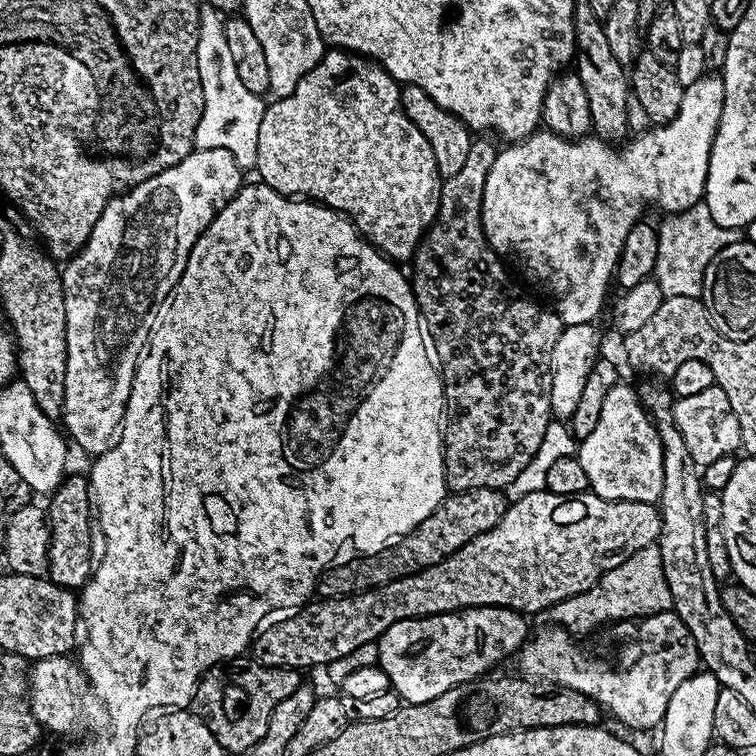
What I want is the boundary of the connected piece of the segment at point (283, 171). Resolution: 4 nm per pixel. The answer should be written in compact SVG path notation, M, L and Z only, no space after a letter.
M347 50L325 51L318 66L314 66L314 70L310 70L310 74L306 74L306 78L302 78L302 82L298 82L298 86L294 86L294 94L273 99L271 101L273 104L269 103L265 107L262 114L262 126L258 126L258 158L254 172L255 175L260 175L257 177L262 183L270 186L276 192L281 192L284 196L307 198L347 216L354 227L359 230L361 236L370 241L389 260L408 262L411 261L412 255L416 253L416 248L420 244L420 239L426 235L429 226L432 225L438 214L442 178L436 169L434 150L430 150L430 142L426 142L422 130L418 130L418 126L414 126L414 122L410 122L410 118L406 118L406 114L402 110L400 90L401 85L375 60L370 60L358 52Z

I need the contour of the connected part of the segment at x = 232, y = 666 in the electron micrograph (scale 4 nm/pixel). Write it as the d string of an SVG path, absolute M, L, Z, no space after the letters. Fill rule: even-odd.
M240 658L208 669L200 679L194 697L194 711L218 738L225 753L241 754L252 749L266 734L270 714L278 702L289 698L302 683L301 673L295 668L275 668L258 664L251 658Z

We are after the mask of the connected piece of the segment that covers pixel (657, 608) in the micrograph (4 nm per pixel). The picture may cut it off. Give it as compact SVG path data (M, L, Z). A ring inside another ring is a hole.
M651 544L638 550L638 554L626 558L626 562L622 562L622 566L614 566L614 570L610 570L597 584L590 586L590 590L569 600L558 602L553 608L547 609L546 616L552 619L549 621L553 625L563 626L573 634L581 634L580 632L593 631L592 633L595 633L618 620L634 620L642 616L653 616L656 612L667 612L671 608L672 595L670 586L666 582L666 574L662 570L662 554L656 544Z

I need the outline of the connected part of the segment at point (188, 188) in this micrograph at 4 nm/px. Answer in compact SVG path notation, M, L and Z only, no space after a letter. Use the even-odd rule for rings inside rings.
M196 148L186 158L182 158L182 162L178 162L178 166L170 166L170 170L162 170L162 174L154 174L154 178L146 178L141 184L131 185L123 194L115 196L102 210L102 214L83 248L63 265L62 279L64 301L66 302L66 378L64 379L64 397L60 416L62 421L64 420L63 431L70 437L71 443L75 447L77 444L82 451L89 452L89 457L98 457L115 446L116 438L120 434L120 423L126 414L136 366L148 343L150 325L153 323L160 305L167 296L172 295L173 286L180 281L180 275L186 266L186 258L190 254L194 242L198 242L198 238L206 230L206 226L210 226L210 222L222 210L222 206L226 206L240 191L242 187L240 176L242 176L242 169L238 166L238 162L234 162L234 154L230 154L230 150Z

